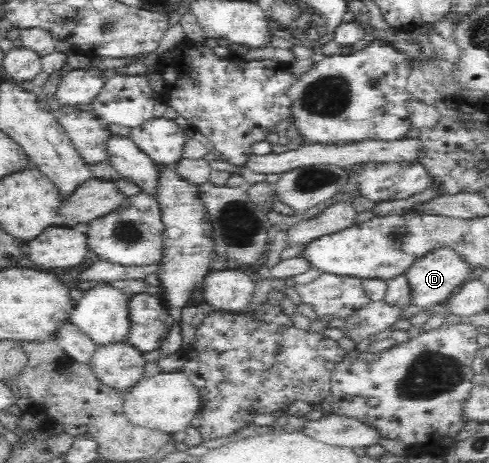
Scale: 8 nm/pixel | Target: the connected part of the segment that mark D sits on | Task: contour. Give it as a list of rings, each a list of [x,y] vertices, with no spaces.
[[[439,246],[420,256],[405,274],[413,291],[413,305],[433,307],[443,305],[455,290],[470,280],[473,277],[473,268],[456,248]]]

